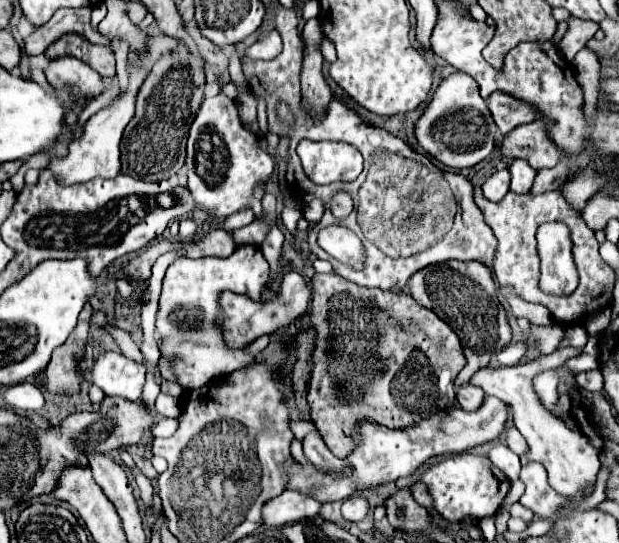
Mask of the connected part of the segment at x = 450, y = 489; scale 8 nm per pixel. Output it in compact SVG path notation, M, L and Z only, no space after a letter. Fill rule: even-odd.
M458 453L440 461L438 465L424 471L420 481L428 485L434 499L434 509L448 521L460 521L464 517L480 521L484 517L496 515L510 489L510 481L490 463L490 459L472 453Z

